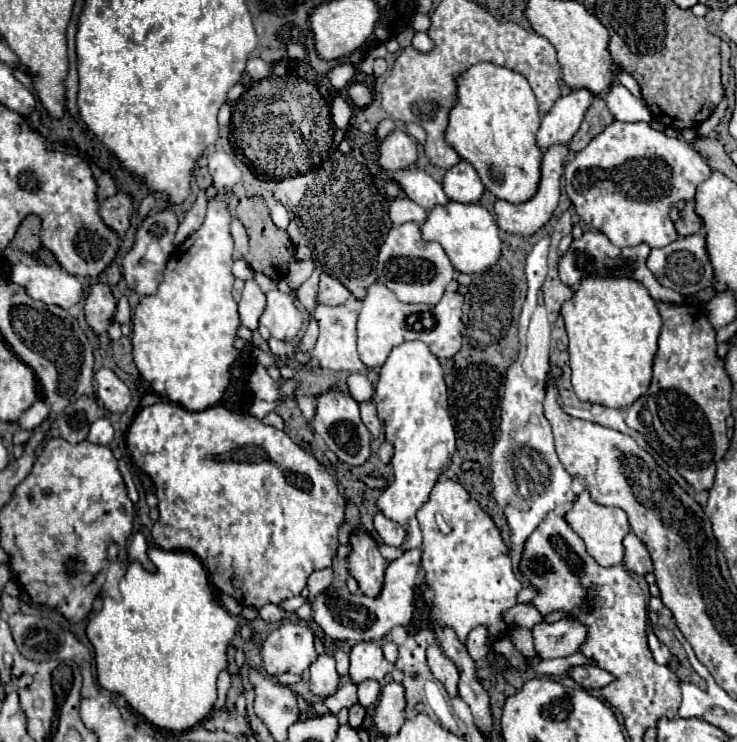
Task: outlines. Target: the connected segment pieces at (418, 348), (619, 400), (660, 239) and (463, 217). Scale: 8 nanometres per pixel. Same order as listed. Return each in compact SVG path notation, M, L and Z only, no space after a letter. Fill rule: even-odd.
M404 341L392 353L388 355L386 363L378 371L378 383L376 383L376 409L380 413L380 419L384 421L384 433L386 441L394 445L394 457L392 457L392 469L394 469L394 483L382 491L378 497L378 509L392 521L400 523L400 527L406 531L406 539L400 545L402 551L414 549L422 545L422 531L416 521L416 511L428 501L432 487L436 485L438 477L450 467L452 453L456 451L456 431L452 417L448 413L448 391L444 381L444 371L438 361L438 357L424 345L422 341Z
M584 277L574 297L562 305L562 317L570 337L572 387L580 401L628 409L648 391L662 317L654 299L638 281Z
M614 121L580 153L574 155L574 159L566 165L564 183L566 195L570 197L578 217L592 229L604 233L616 247L634 247L640 243L648 243L650 247L664 247L680 239L674 229L674 223L670 221L670 207L678 201L694 199L696 187L704 179L708 179L710 173L712 169L708 167L708 163L686 141L654 131L644 121Z
M448 203L444 207L434 207L428 213L428 219L422 223L422 237L426 241L436 241L442 245L452 265L460 273L482 273L490 269L500 259L500 229L492 213L488 213L478 203Z

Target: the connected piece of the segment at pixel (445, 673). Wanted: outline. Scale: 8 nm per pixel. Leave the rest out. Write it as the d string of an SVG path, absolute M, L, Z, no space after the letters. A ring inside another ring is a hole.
M436 645L428 647L428 665L430 665L432 675L446 687L448 695L456 697L458 695L458 679L460 679L458 669Z

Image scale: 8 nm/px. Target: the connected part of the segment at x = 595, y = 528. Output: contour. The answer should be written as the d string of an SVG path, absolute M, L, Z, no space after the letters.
M584 491L578 495L578 499L572 505L572 511L566 513L566 521L568 525L576 531L576 535L582 537L588 553L602 565L602 567L612 567L612 565L620 565L624 559L624 545L622 539L626 537L626 533L630 531L628 525L628 517L622 509L618 507L604 507L598 505L590 499L590 493Z

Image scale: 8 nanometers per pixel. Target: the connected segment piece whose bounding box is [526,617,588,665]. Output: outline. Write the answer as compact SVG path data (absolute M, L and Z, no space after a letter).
M566 617L558 623L540 623L532 629L534 633L534 645L538 651L538 657L532 661L526 661L528 665L540 661L540 659L554 659L554 657L568 657L580 651L580 645L584 645L588 637L588 627L580 625L580 621Z

